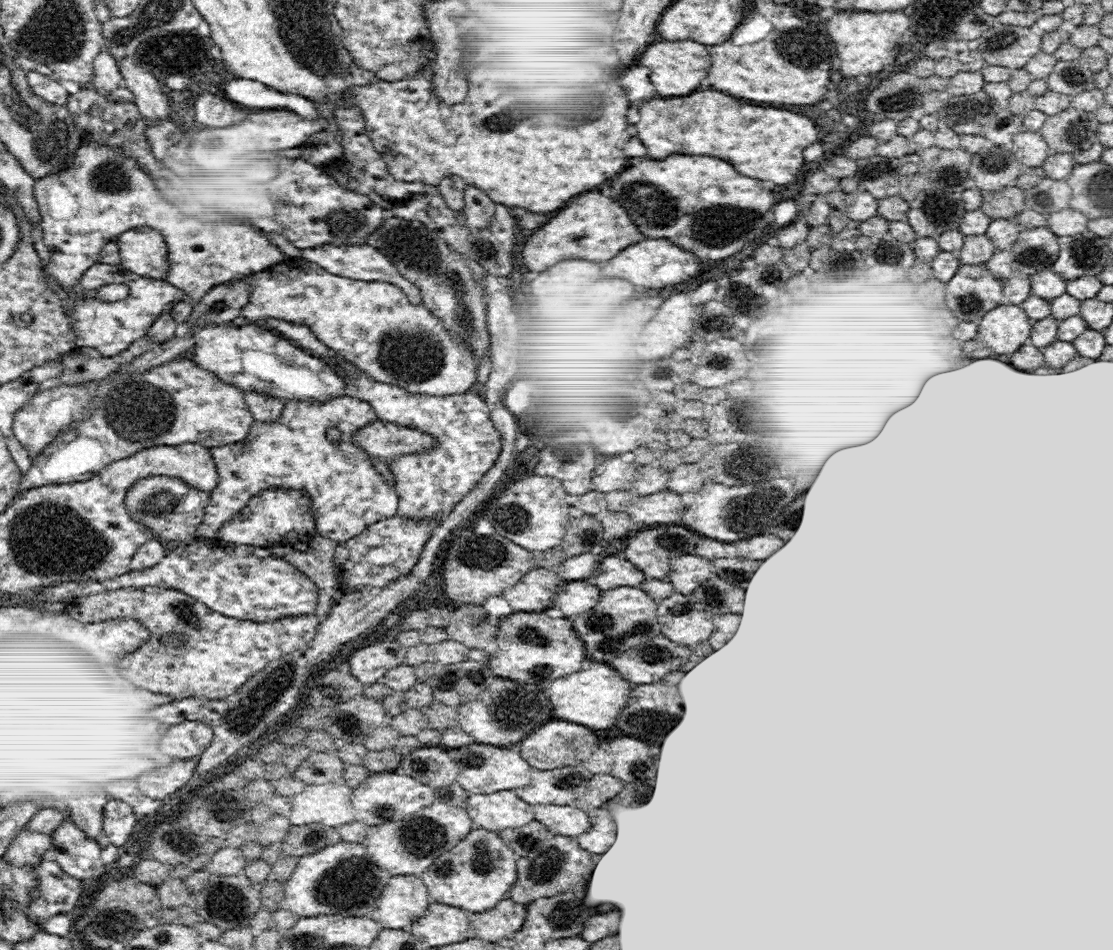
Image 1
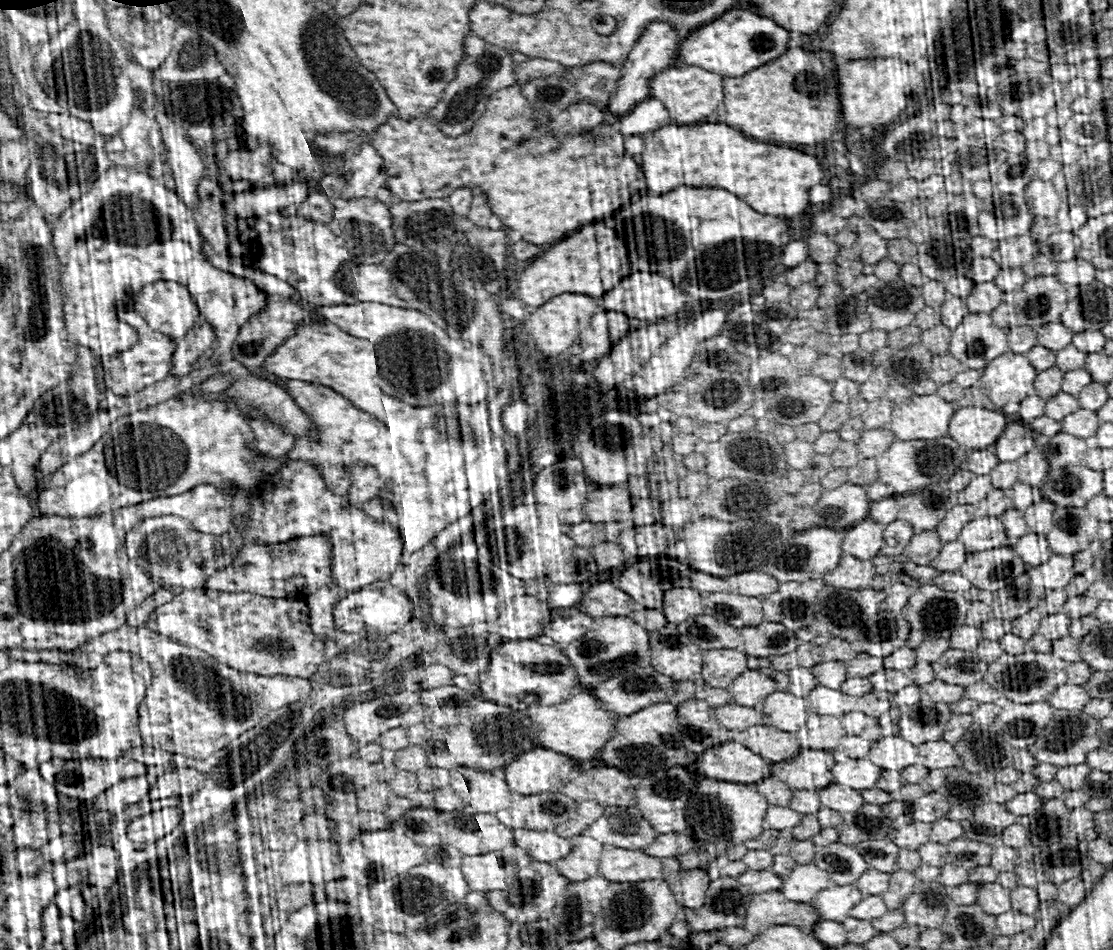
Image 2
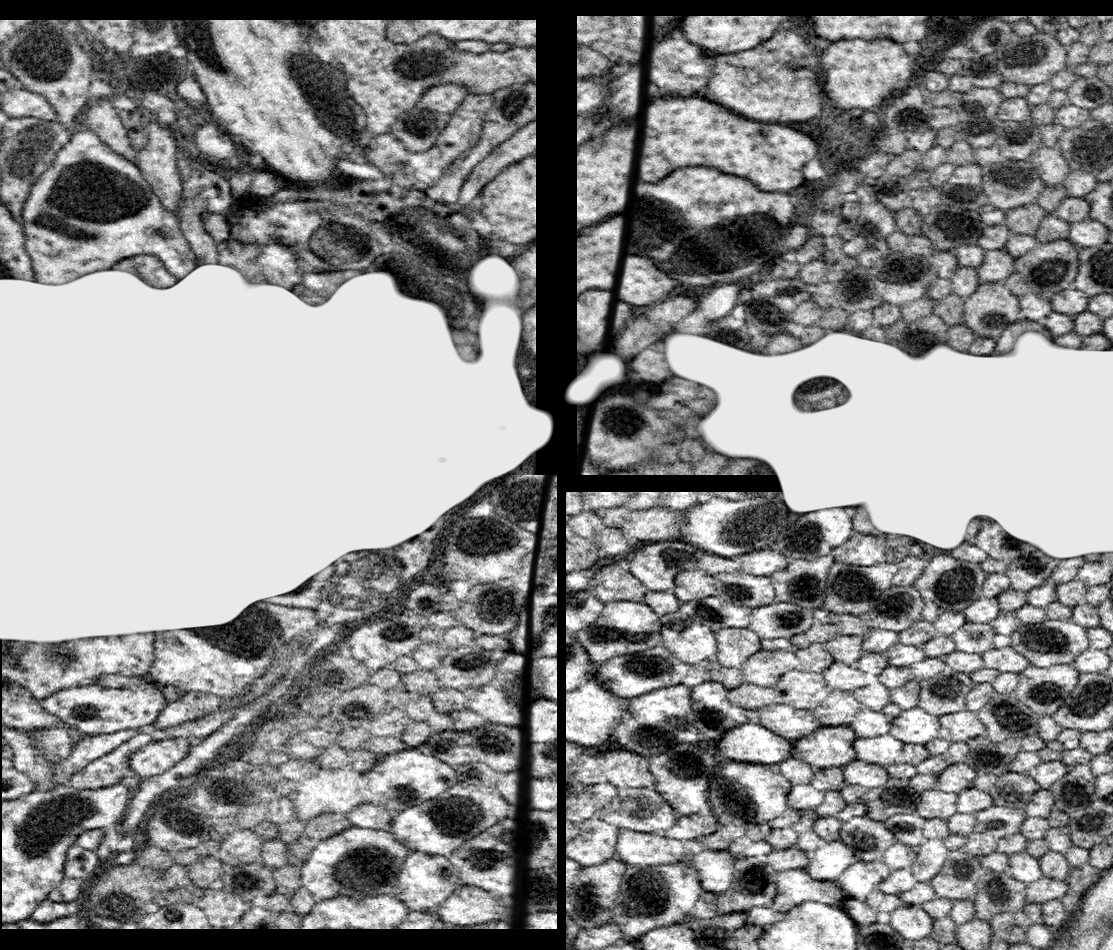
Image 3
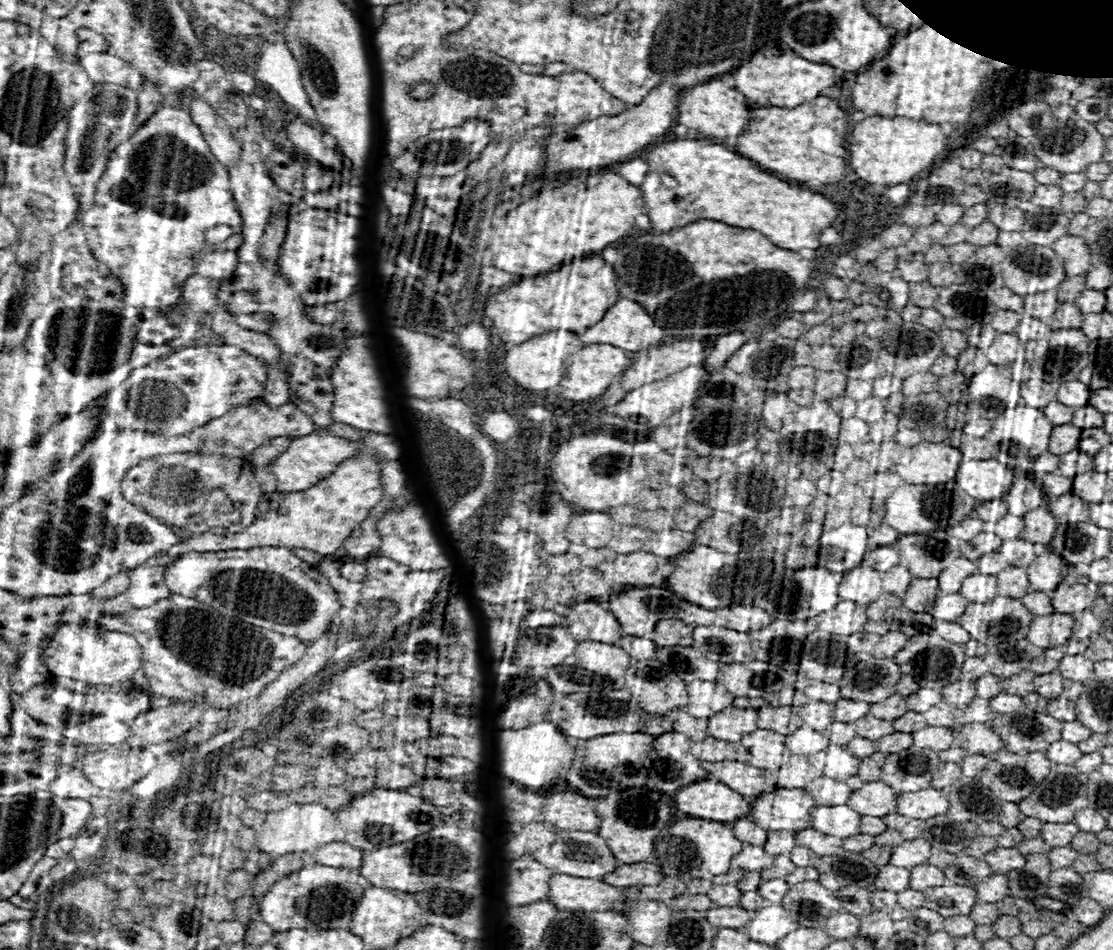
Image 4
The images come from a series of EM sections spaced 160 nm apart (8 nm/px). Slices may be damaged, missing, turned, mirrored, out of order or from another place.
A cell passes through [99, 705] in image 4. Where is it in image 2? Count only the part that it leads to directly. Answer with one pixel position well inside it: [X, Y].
[83, 779]

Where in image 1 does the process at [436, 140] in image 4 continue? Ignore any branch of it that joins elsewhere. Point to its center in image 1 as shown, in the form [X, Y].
[462, 41]

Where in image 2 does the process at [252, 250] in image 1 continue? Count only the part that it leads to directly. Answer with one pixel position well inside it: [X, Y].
[129, 231]

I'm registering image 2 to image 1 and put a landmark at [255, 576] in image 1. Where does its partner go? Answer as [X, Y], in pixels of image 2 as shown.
[257, 628]

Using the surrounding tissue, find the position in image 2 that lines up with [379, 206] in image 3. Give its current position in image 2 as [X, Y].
[397, 205]

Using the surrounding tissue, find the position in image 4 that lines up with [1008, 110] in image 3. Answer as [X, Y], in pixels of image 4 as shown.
[1036, 195]

